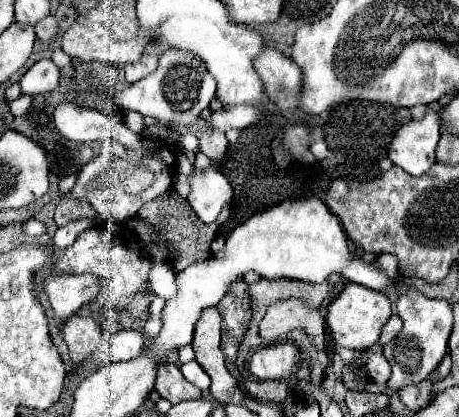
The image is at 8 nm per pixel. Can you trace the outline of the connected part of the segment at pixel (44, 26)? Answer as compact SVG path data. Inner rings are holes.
M46 16L46 18L42 18L38 24L34 24L34 30L36 30L36 36L46 42L46 40L50 40L50 38L56 34L58 22L56 22L54 16Z

